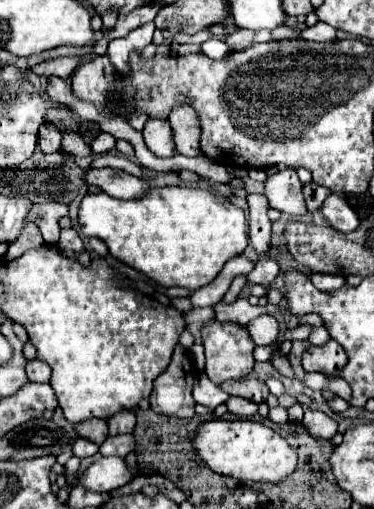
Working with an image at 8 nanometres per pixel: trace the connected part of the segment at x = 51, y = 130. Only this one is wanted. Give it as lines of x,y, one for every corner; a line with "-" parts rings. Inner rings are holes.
43,123
43,127
39,129
41,151
45,151
45,153
59,151
59,143
61,143
61,131
53,123

